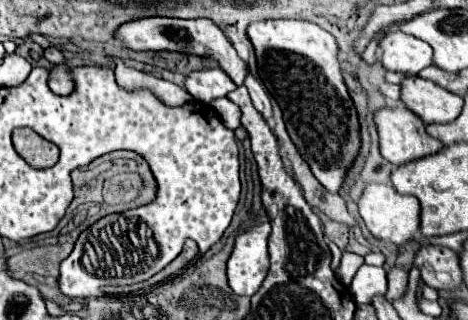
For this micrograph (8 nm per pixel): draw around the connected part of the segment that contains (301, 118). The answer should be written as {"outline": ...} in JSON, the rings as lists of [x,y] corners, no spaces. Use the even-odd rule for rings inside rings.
{"outline":[[[260,21],[248,27],[256,49],[258,75],[278,101],[290,139],[298,147],[314,177],[330,191],[340,193],[344,179],[360,153],[360,119],[344,83],[336,39],[306,21]]]}

